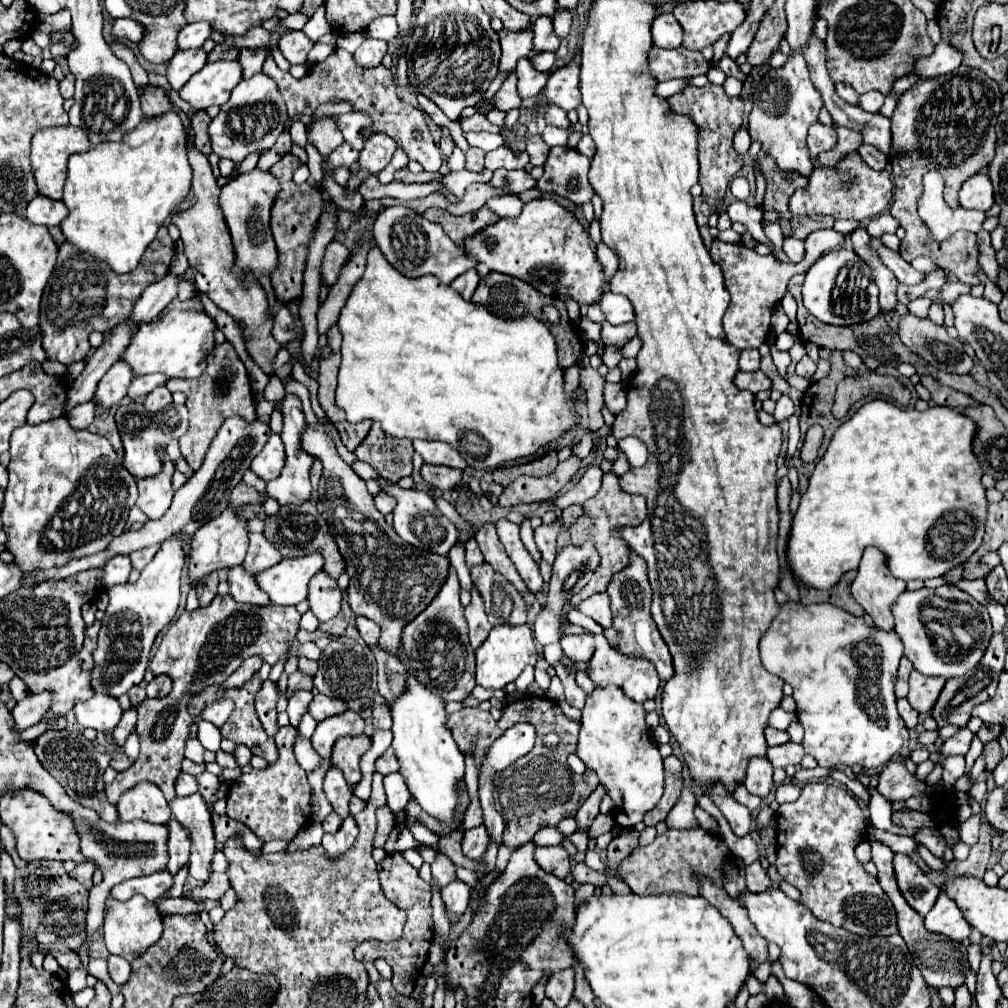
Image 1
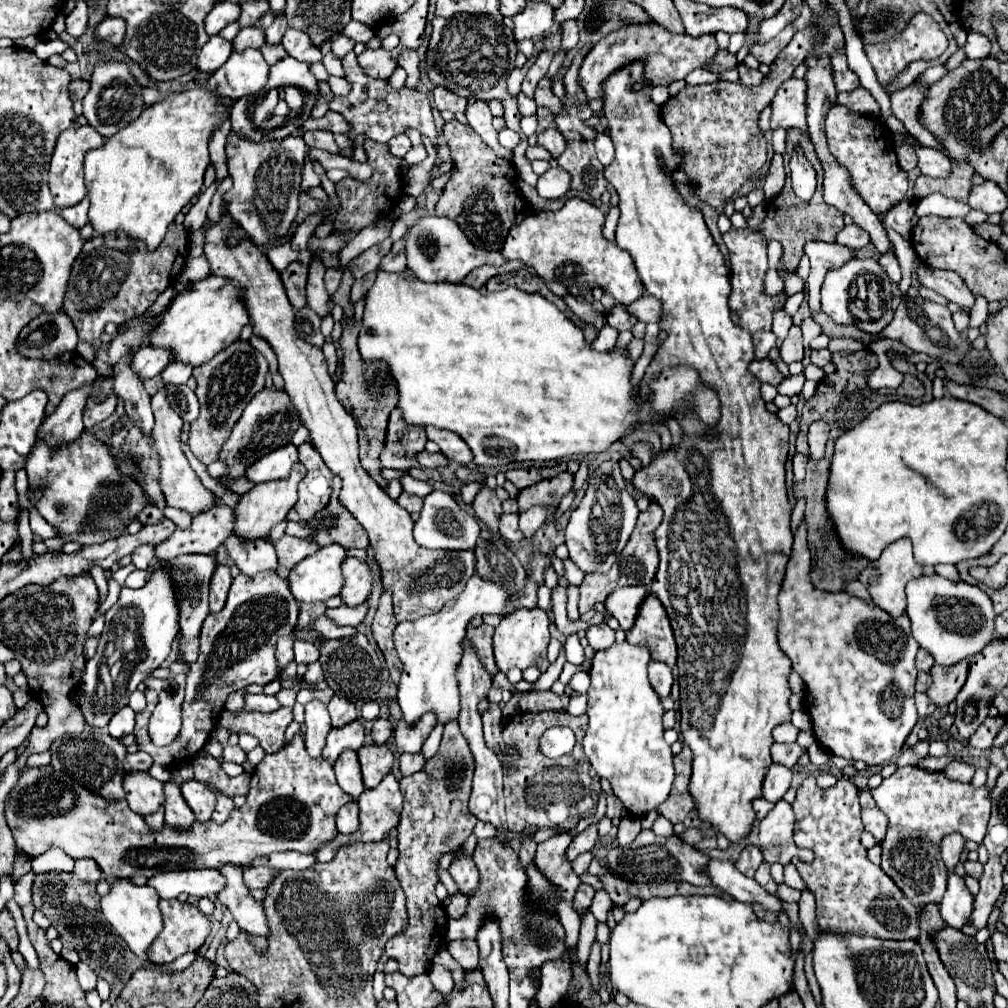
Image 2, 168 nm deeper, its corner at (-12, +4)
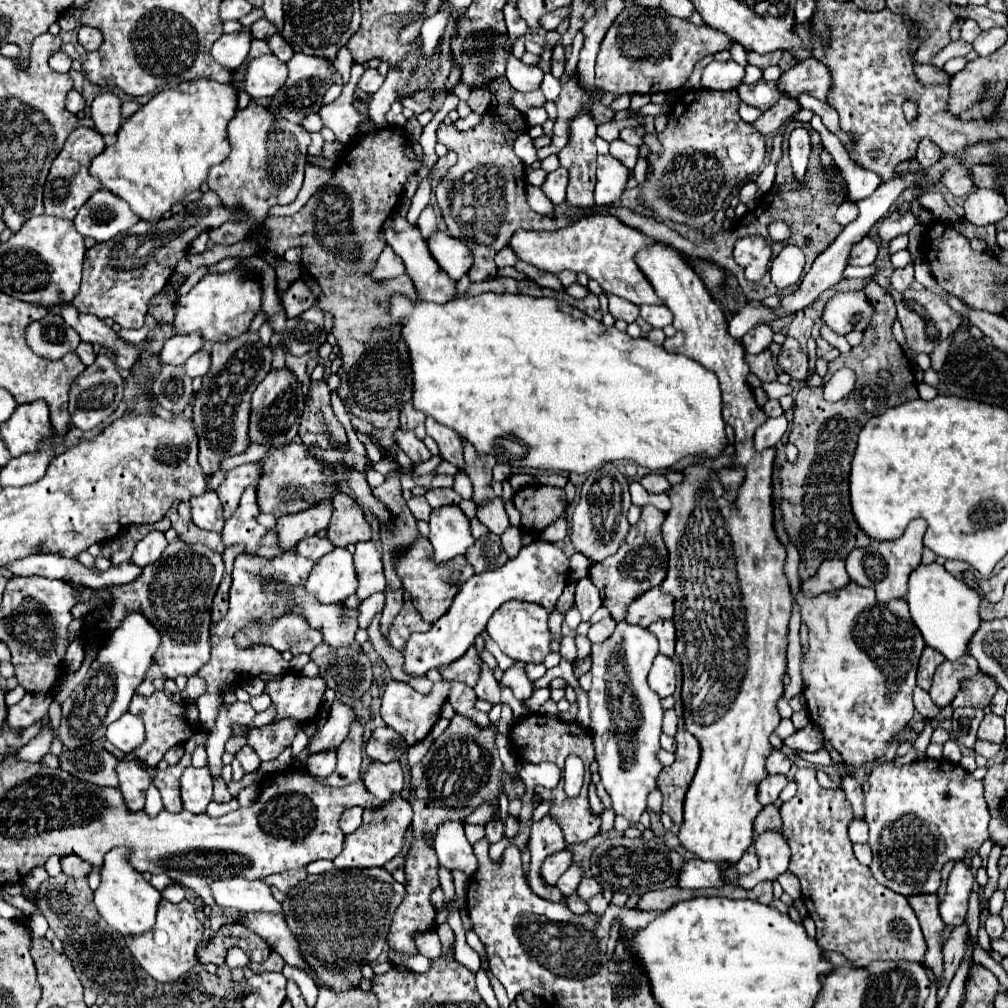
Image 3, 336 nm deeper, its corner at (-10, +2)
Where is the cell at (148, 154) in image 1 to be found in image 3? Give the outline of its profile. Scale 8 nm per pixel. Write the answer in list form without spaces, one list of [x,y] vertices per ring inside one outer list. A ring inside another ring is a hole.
[[[200,78],[162,90],[122,124],[116,142],[92,160],[90,174],[100,180],[104,190],[128,202],[140,220],[156,224],[174,204],[184,202],[186,194],[200,188],[210,166],[228,156],[226,126],[234,114],[234,84]]]

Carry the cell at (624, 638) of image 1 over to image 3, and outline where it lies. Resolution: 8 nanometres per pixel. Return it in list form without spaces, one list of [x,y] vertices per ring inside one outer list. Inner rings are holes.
[[[670,620],[664,622],[654,622],[648,630],[652,630],[652,634],[658,638],[660,642],[660,652],[668,658],[674,656],[674,624]]]

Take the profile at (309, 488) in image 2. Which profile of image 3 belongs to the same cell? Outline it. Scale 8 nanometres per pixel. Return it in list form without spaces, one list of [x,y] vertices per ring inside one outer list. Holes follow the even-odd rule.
[[[324,498],[324,502],[320,502],[320,506],[310,506],[308,510],[300,512],[300,514],[292,514],[288,518],[278,518],[276,528],[278,528],[278,542],[284,550],[290,550],[296,546],[298,540],[308,538],[312,534],[316,534],[318,530],[326,528],[330,522],[330,514],[332,514],[332,502],[328,502],[328,498]]]

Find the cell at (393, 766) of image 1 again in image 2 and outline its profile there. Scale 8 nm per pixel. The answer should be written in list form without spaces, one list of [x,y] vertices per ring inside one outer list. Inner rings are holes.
[[[388,700],[388,710],[390,710],[390,718],[394,720],[394,740],[396,740],[398,752],[400,754],[420,752],[424,740],[428,738],[428,734],[436,726],[436,714],[426,712],[416,724],[406,724],[402,718],[398,700]]]

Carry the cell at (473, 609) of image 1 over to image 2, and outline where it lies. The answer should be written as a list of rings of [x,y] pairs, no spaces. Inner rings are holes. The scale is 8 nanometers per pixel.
[[[482,624],[478,628],[470,626],[468,634],[466,634],[466,638],[470,640],[470,646],[476,650],[478,658],[482,660],[482,664],[490,676],[494,676],[498,672],[496,662],[494,662],[494,654],[492,654],[492,632],[494,632],[492,626]]]

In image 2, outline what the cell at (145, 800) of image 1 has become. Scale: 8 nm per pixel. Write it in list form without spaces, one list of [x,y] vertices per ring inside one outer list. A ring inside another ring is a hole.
[[[128,772],[124,776],[124,790],[128,806],[140,814],[152,814],[164,804],[164,784],[146,772]]]

